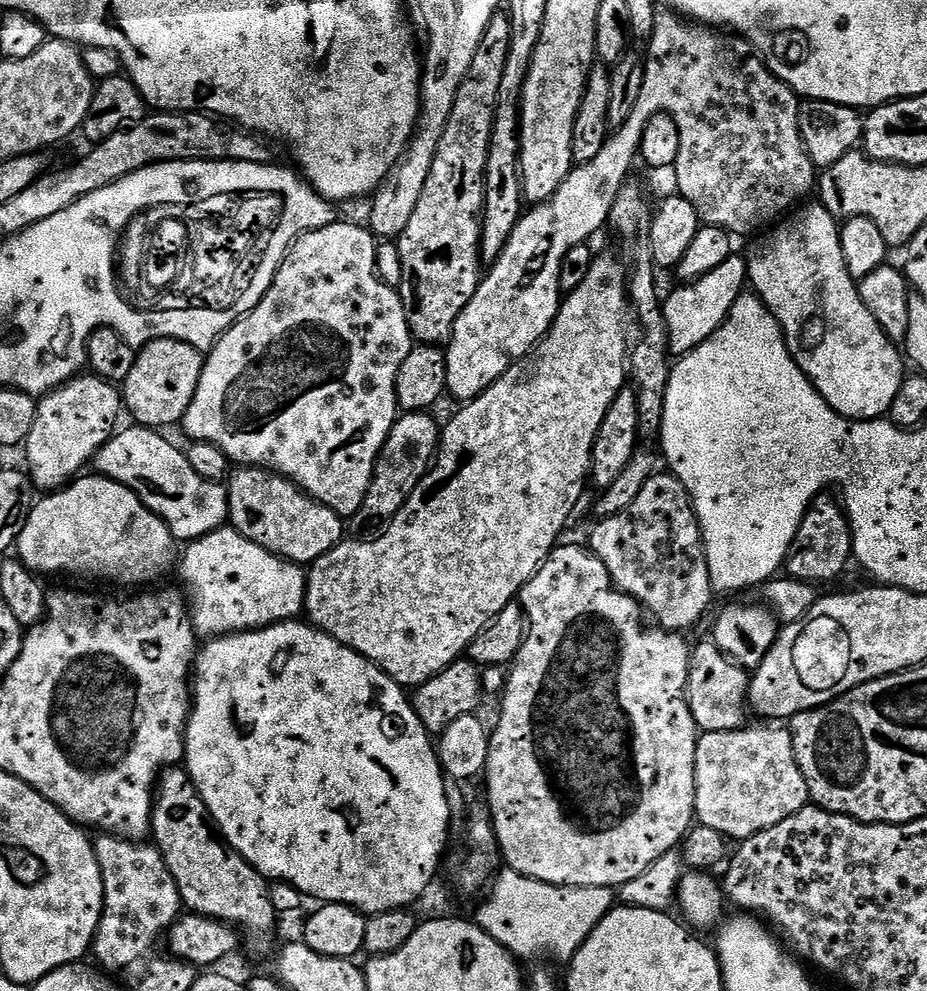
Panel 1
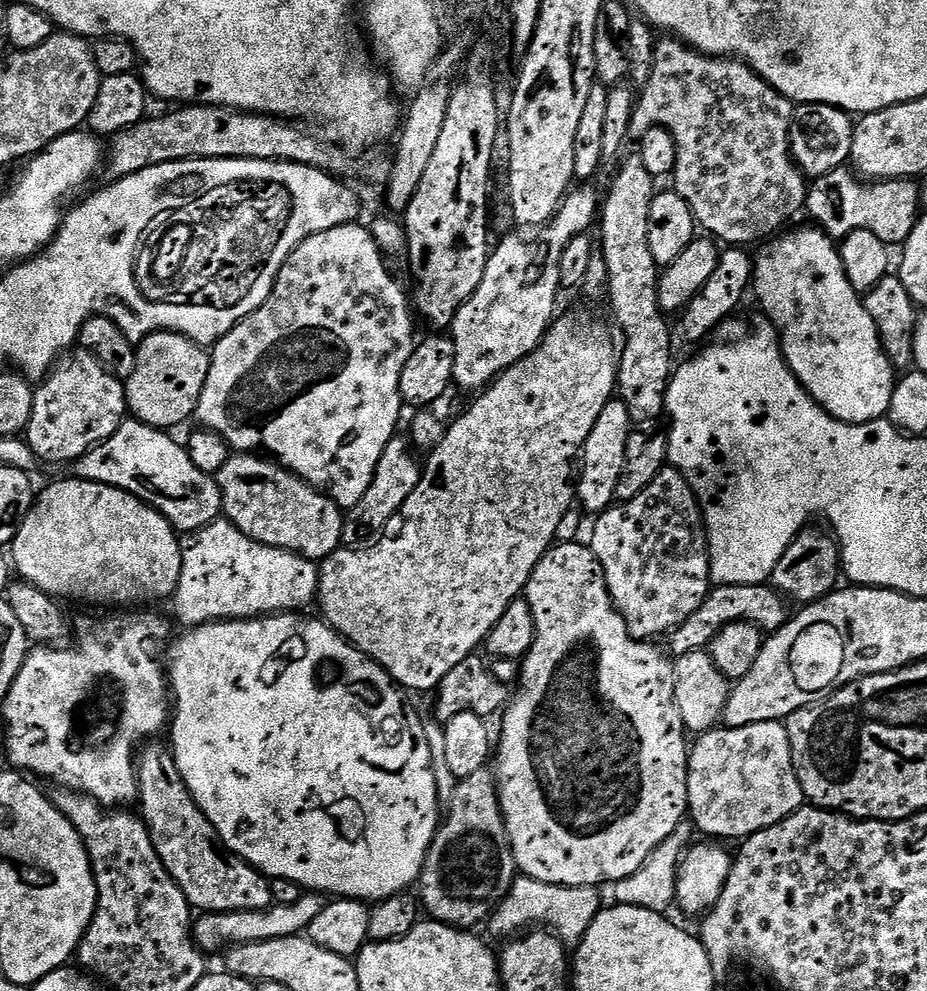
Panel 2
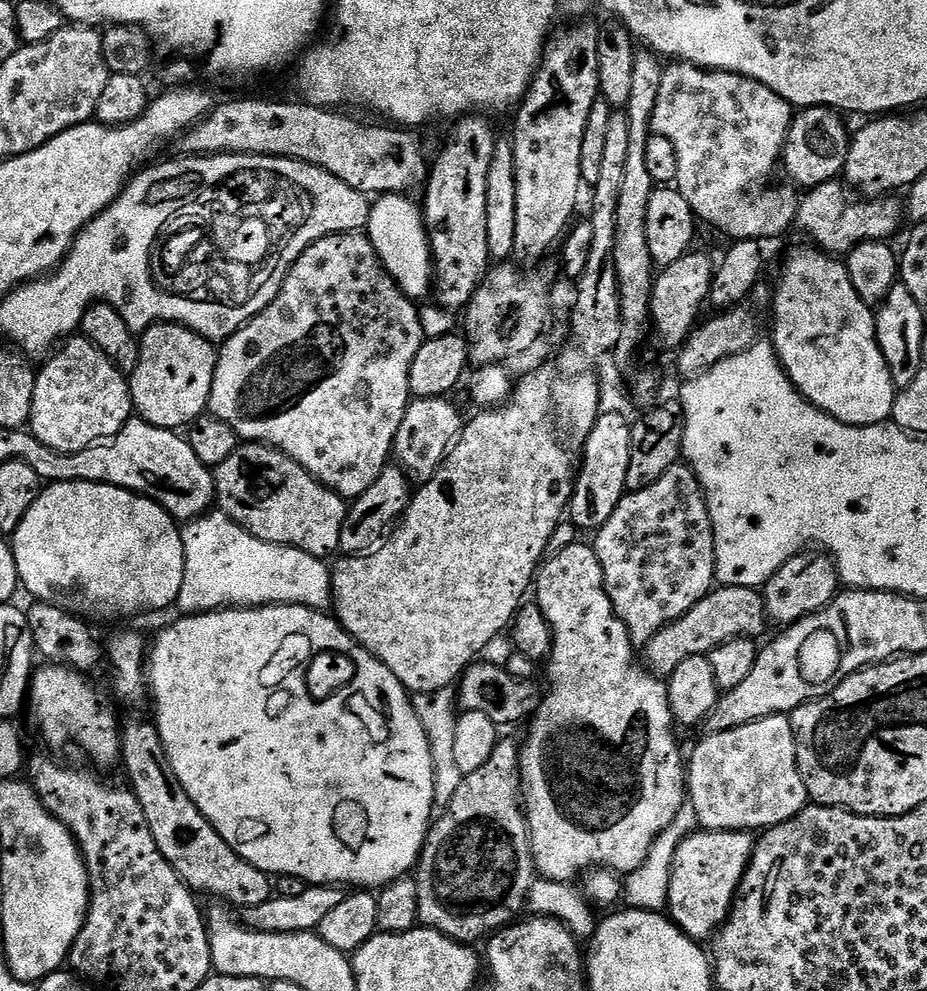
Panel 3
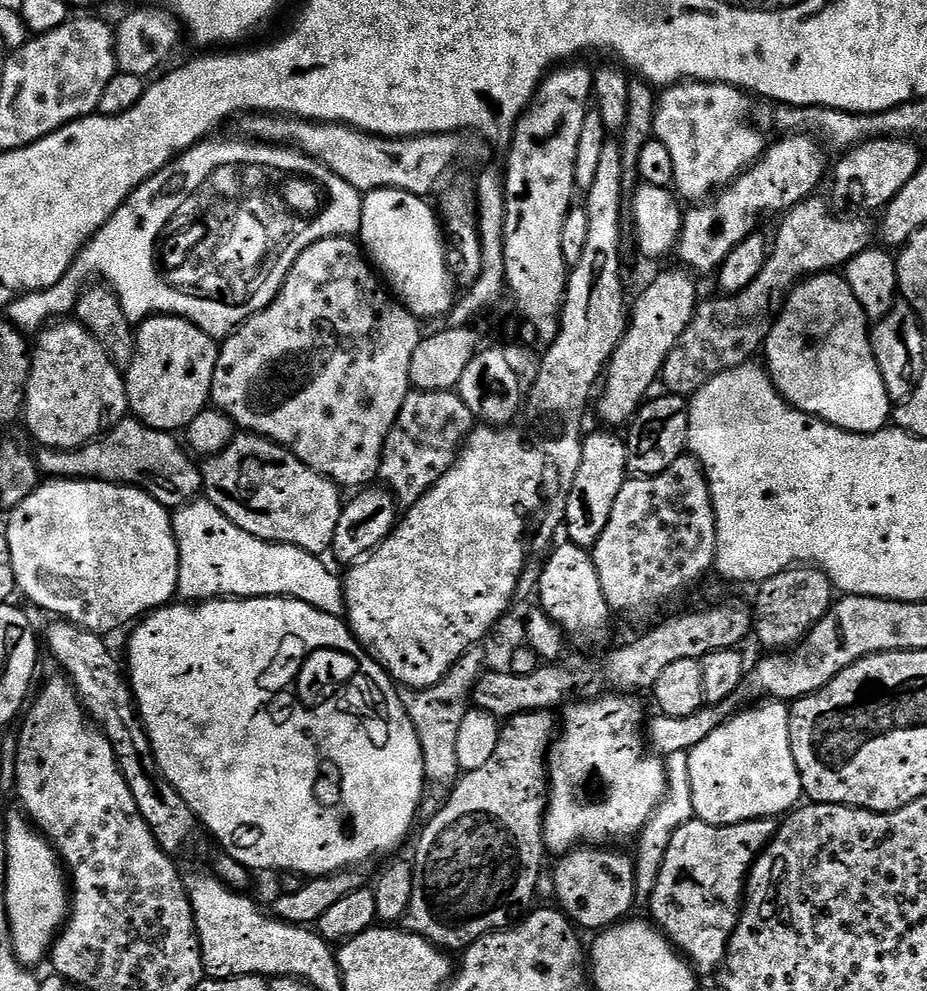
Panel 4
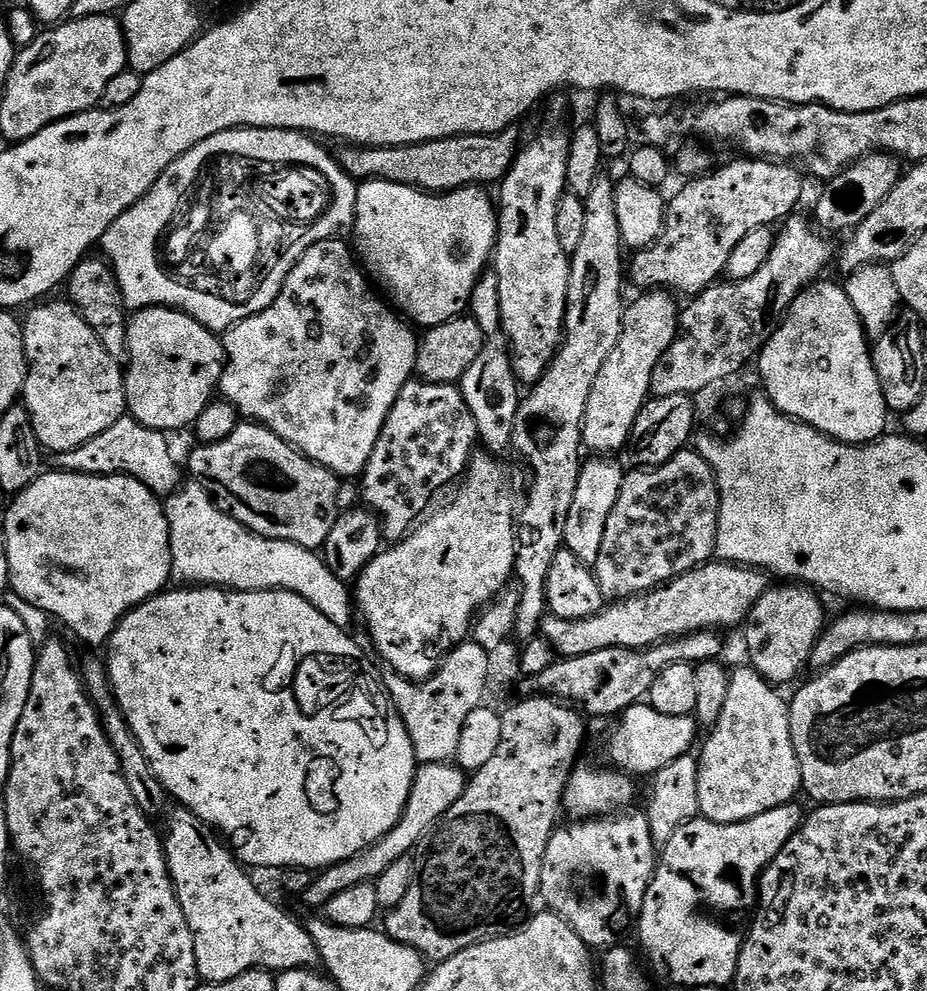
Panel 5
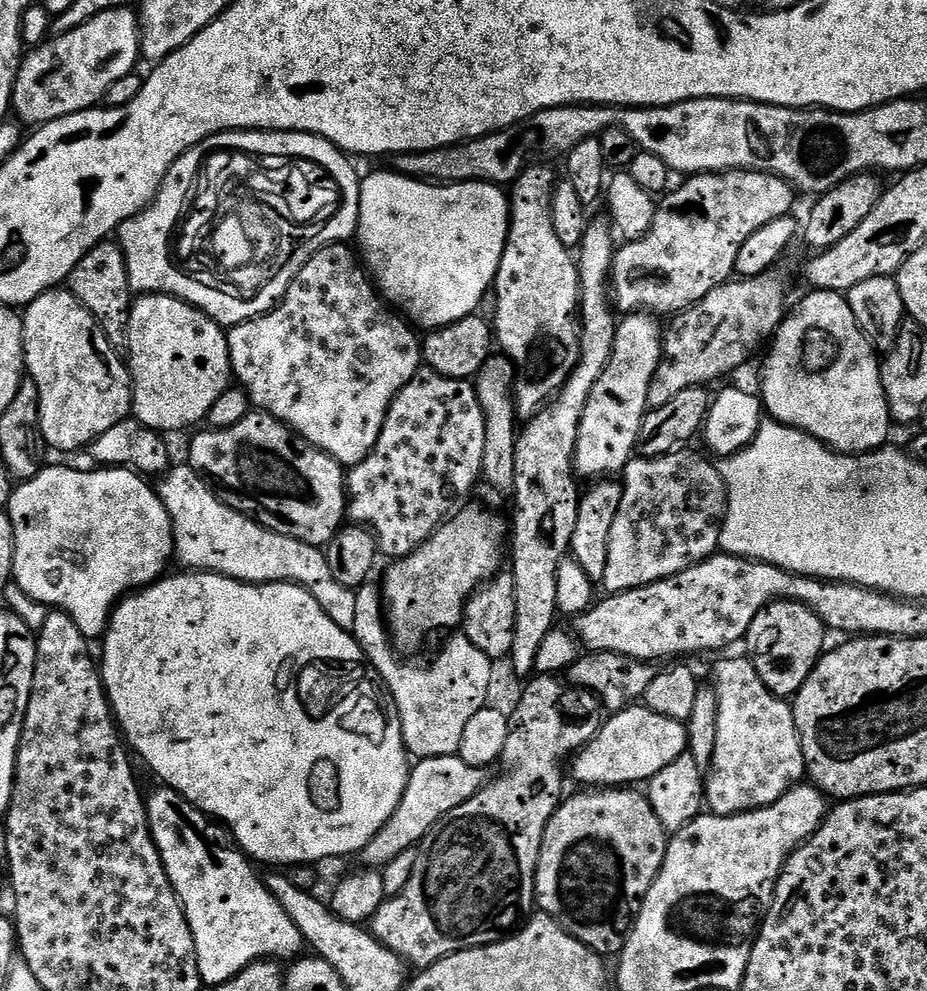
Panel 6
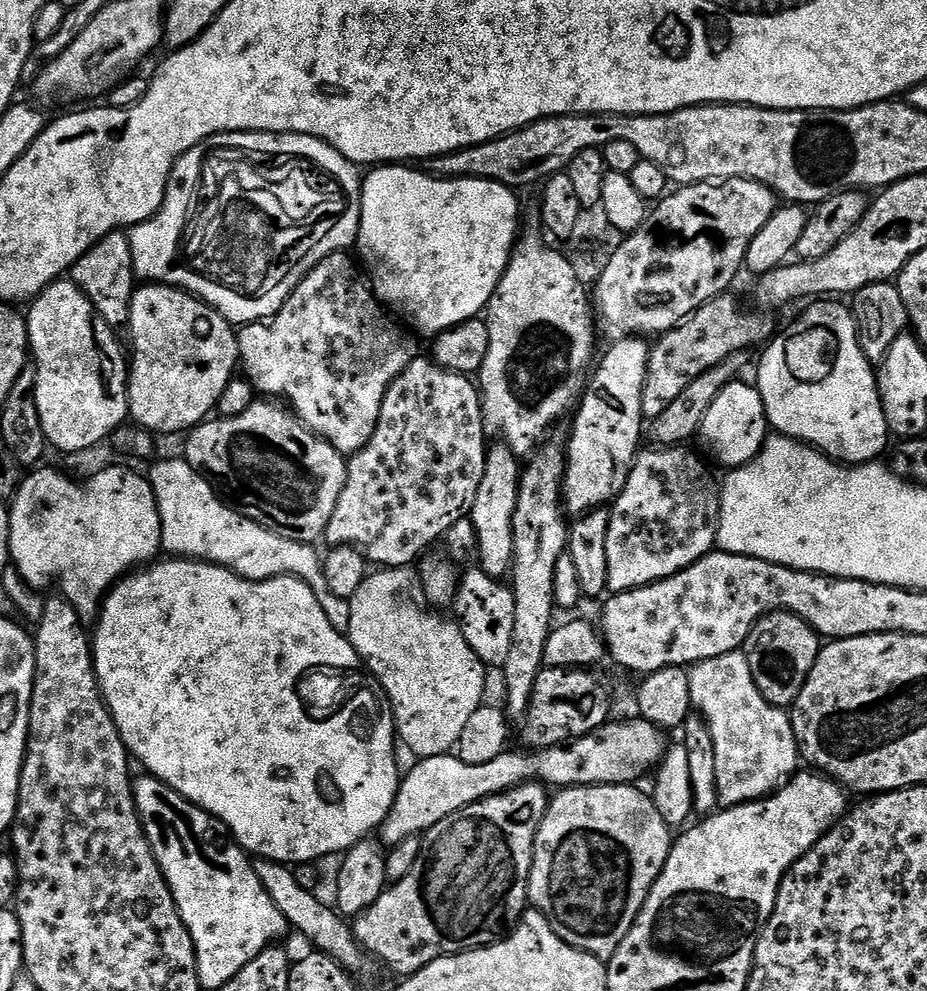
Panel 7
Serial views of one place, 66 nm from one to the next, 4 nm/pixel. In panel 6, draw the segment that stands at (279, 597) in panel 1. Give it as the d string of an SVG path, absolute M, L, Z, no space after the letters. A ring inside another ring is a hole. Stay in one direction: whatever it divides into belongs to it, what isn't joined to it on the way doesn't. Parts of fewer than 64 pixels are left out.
M187 464L169 467L159 477L158 491L172 523L175 559L180 559L185 569L213 572L244 584L297 584L312 595L314 602L318 602L340 628L352 629L356 593L334 582L327 555L317 545L298 542L298 538L263 528L249 516L226 506Z

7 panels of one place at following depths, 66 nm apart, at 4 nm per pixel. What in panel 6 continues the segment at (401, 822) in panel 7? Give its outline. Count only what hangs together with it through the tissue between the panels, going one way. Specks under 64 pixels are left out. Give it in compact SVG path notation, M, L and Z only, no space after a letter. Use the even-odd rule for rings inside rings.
M629 706L621 712L613 712L601 723L596 737L575 753L570 760L570 776L592 790L616 790L621 786L640 786L654 778L660 770L674 762L688 750L688 730L683 720L662 718L654 710L643 706ZM459 755L426 757L413 763L406 788L391 818L358 853L358 860L364 863L361 865L368 870L382 870L390 862L394 862L398 854L416 848L439 820L450 814L450 810L462 806L462 802L474 798L474 794L481 792L489 779L489 773L485 769L462 762Z

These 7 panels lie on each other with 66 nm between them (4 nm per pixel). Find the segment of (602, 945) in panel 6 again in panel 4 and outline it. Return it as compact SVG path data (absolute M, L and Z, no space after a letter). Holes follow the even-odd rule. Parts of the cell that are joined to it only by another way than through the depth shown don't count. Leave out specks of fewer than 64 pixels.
M581 846L567 854L561 855L556 864L556 873L552 876L552 884L556 887L556 896L560 899L559 907L573 925L584 928L603 930L620 923L629 915L632 907L637 907L636 900L636 865L633 857L624 852L611 852L608 846Z

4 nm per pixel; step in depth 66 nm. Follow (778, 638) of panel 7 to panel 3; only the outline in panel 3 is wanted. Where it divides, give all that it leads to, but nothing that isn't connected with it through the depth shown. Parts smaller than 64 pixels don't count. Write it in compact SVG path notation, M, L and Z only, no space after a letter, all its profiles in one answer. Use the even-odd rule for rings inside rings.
M805 550L787 560L762 589L764 609L769 621L776 626L787 626L822 610L841 591L838 565L823 550Z

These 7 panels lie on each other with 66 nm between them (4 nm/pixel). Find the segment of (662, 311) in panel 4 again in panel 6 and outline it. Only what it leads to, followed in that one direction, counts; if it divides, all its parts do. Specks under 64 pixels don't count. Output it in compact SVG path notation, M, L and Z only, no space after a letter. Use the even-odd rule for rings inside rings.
M633 312L617 323L610 362L594 382L586 410L582 410L574 461L577 477L612 478L623 473L628 461L633 459L638 430L644 421L644 413L649 411L650 378L654 378L654 370L658 370L664 349L662 324L660 328L656 320L659 319L647 312Z

